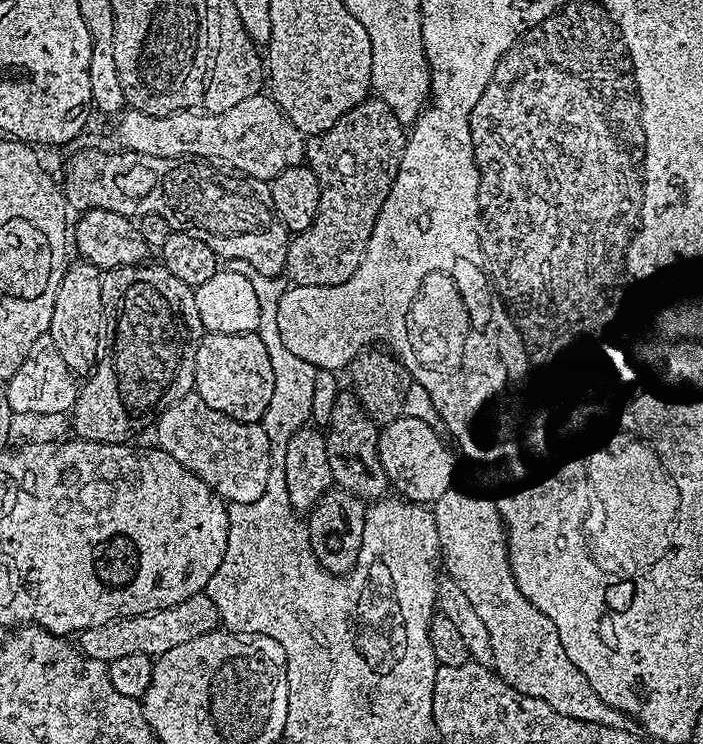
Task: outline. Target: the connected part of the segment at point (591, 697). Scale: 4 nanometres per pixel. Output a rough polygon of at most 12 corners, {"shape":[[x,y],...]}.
{"shape":[[554,622],[491,634],[491,663],[514,690],[555,712],[625,727],[562,650]]}

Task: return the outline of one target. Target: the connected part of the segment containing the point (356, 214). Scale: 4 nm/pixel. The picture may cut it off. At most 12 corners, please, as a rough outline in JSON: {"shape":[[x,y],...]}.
{"shape":[[379,98],[307,141],[314,222],[293,285],[358,270],[408,145]]}

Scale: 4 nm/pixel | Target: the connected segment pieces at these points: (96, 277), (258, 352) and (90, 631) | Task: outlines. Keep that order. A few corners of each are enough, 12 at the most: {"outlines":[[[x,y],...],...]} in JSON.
{"outlines":[[[69,263],[54,298],[50,340],[88,374],[106,321],[101,269]],[[259,334],[201,335],[194,392],[263,421],[274,366]],[[204,592],[157,612],[79,633],[84,655],[105,662],[166,650],[217,631]]]}

